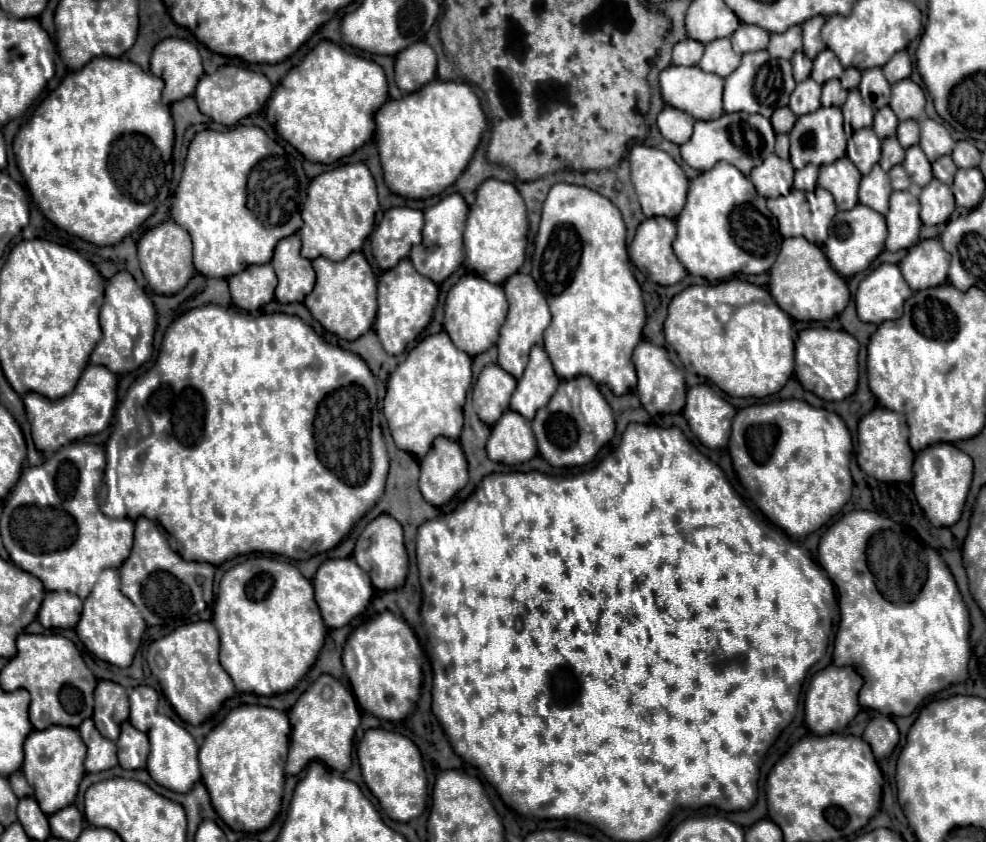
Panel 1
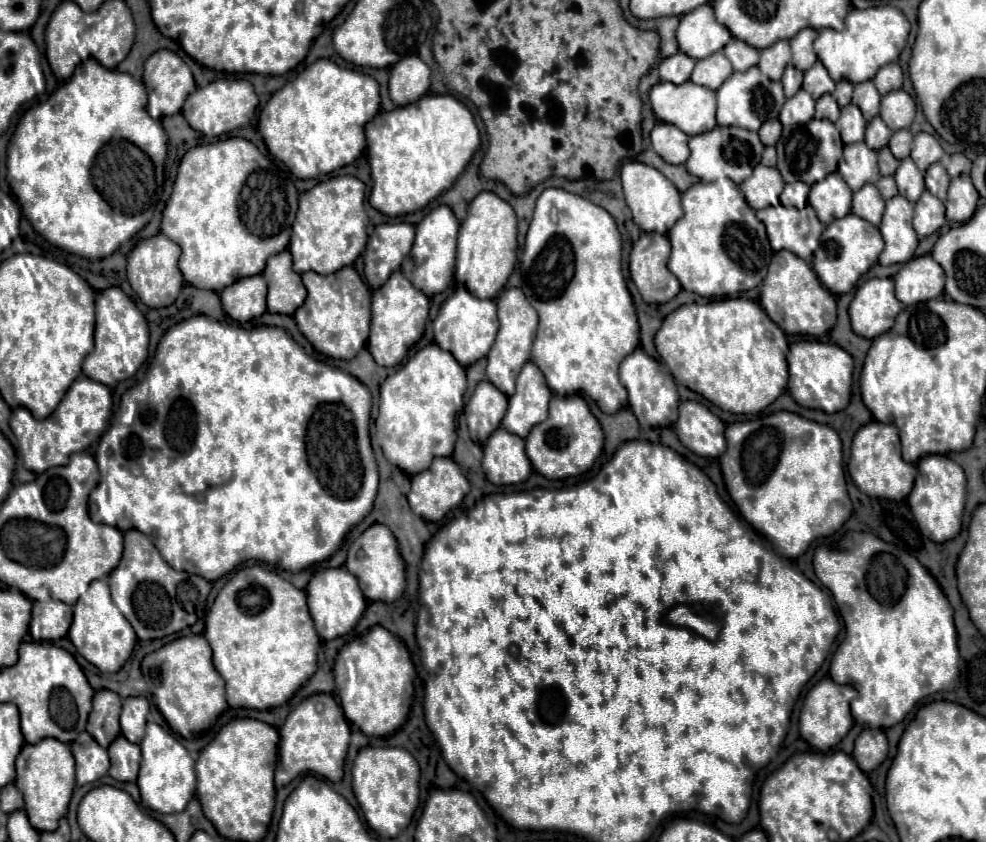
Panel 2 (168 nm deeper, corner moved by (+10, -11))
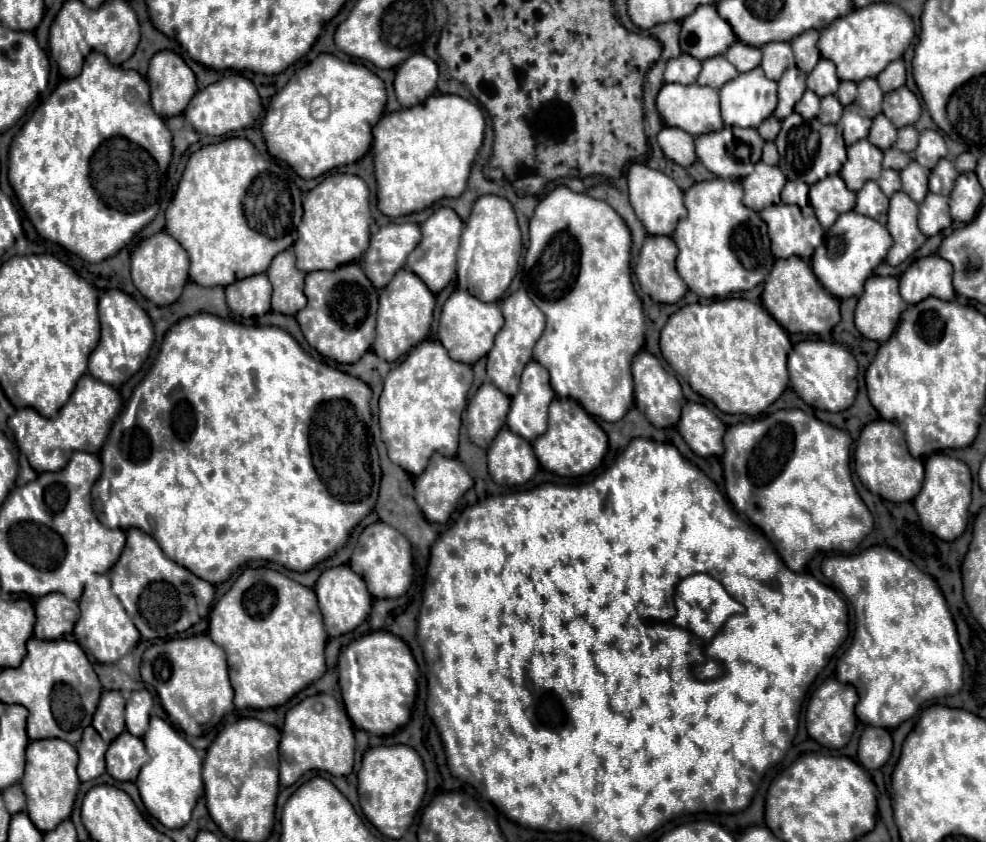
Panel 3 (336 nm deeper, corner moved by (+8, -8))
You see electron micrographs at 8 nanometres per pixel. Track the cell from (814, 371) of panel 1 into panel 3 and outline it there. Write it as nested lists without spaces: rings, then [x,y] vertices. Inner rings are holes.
[[[799,341],[789,353],[789,383],[793,391],[813,409],[845,411],[853,405],[857,393],[857,361],[839,343]]]

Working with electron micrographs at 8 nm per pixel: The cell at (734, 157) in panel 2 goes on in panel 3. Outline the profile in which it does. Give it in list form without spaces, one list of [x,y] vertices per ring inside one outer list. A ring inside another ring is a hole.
[[[723,127],[715,133],[705,133],[695,137],[697,145],[697,161],[703,163],[717,177],[747,177],[753,163],[753,145],[755,143],[755,163],[761,159],[761,149],[765,141],[761,141],[755,129],[745,129],[741,135],[733,131],[733,127]]]

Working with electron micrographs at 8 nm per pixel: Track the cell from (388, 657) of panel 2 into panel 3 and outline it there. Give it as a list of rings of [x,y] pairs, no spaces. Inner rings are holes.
[[[371,631],[349,643],[337,663],[339,687],[353,725],[373,733],[391,735],[405,726],[417,696],[417,663],[403,639],[389,631]]]

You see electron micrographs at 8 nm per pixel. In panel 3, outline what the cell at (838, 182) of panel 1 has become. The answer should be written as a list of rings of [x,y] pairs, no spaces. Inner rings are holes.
[[[829,175],[810,186],[809,201],[821,225],[829,229],[841,213],[847,213],[855,207],[855,193],[847,189],[839,175]]]

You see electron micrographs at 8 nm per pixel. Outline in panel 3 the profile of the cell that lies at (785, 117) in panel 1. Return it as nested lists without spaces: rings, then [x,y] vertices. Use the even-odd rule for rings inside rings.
[[[767,117],[761,125],[759,125],[759,133],[761,133],[761,137],[765,139],[765,141],[775,141],[775,137],[777,137],[777,133],[779,133],[779,129],[781,129],[781,121],[777,119],[777,117]]]

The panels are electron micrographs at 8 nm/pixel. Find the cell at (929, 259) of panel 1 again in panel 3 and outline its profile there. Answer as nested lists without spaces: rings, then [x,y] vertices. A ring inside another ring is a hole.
[[[939,255],[921,257],[909,265],[909,269],[899,277],[901,297],[907,303],[923,301],[925,297],[941,297],[945,301],[955,299],[951,285],[953,267]]]

